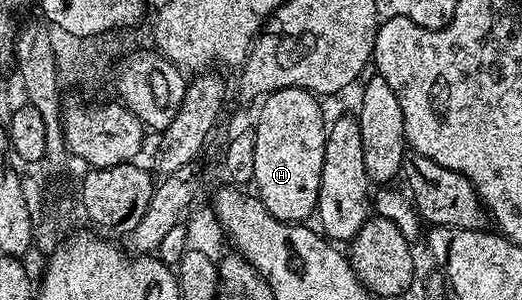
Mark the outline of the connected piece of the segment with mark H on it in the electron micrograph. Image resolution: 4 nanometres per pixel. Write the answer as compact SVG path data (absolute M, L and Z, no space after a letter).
M284 87L265 95L261 99L262 111L258 114L258 123L252 126L256 136L256 172L252 183L256 197L262 201L264 208L276 220L302 224L306 217L313 215L318 209L318 193L320 192L320 172L324 164L324 148L326 147L327 119L322 119L322 106L317 97L300 87Z

